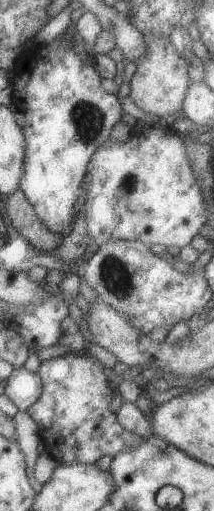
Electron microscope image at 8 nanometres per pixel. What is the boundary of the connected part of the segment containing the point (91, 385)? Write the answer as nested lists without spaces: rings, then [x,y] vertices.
[[[67,352],[41,362],[38,370],[42,381],[41,397],[27,409],[27,413],[38,423],[39,431],[46,451],[53,456],[60,465],[73,465],[73,463],[95,464],[101,457],[109,455],[117,457],[118,453],[131,451],[143,439],[131,431],[127,431],[119,421],[117,413],[111,412],[109,407],[113,401],[114,385],[105,375],[105,366],[95,356],[88,353]]]

